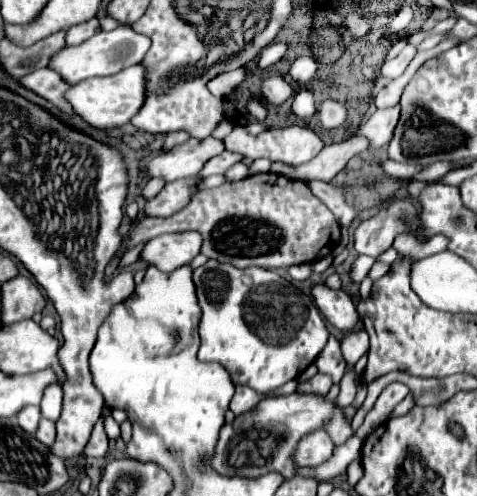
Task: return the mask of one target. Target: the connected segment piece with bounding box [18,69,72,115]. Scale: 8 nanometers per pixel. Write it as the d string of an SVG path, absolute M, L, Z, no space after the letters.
M36 69L34 73L28 73L28 75L20 77L18 83L22 87L26 87L28 91L34 91L36 95L44 97L46 101L54 103L62 113L72 115L72 109L64 99L64 91L70 85L66 81L62 81L62 77L56 71L52 71L52 69Z

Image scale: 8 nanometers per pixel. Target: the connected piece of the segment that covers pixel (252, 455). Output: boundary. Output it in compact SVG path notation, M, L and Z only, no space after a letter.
M292 393L262 399L252 411L238 415L234 423L222 427L212 467L222 475L260 477L276 471L282 473L286 479L292 479L298 469L298 465L294 465L294 449L304 435L316 429L324 429L336 445L346 443L354 435L344 409L336 401L326 399L326 395Z

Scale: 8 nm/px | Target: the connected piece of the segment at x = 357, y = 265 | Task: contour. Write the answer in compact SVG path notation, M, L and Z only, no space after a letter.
M360 255L360 257L352 263L352 267L350 267L350 279L352 279L352 283L360 285L362 279L368 275L368 271L370 271L372 265L374 265L374 259Z

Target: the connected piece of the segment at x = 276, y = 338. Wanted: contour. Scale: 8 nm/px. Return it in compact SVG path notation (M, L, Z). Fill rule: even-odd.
M210 259L206 265L194 271L194 285L198 305L202 307L200 321L200 361L220 363L232 377L234 385L248 385L256 393L270 393L282 387L286 381L298 377L324 349L328 341L328 329L314 305L314 299L304 295L292 283L282 281L280 273L270 269L236 269L234 265L218 263Z

